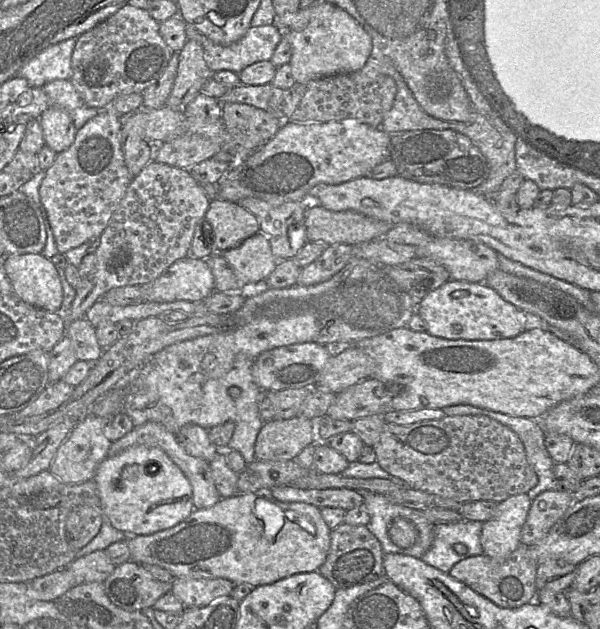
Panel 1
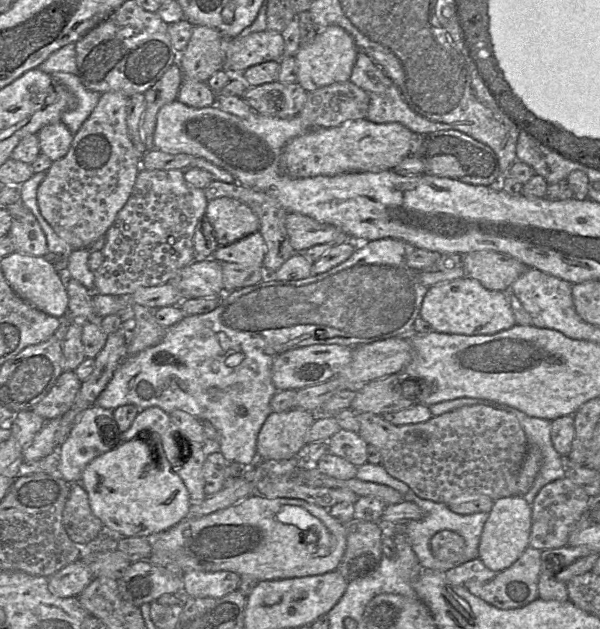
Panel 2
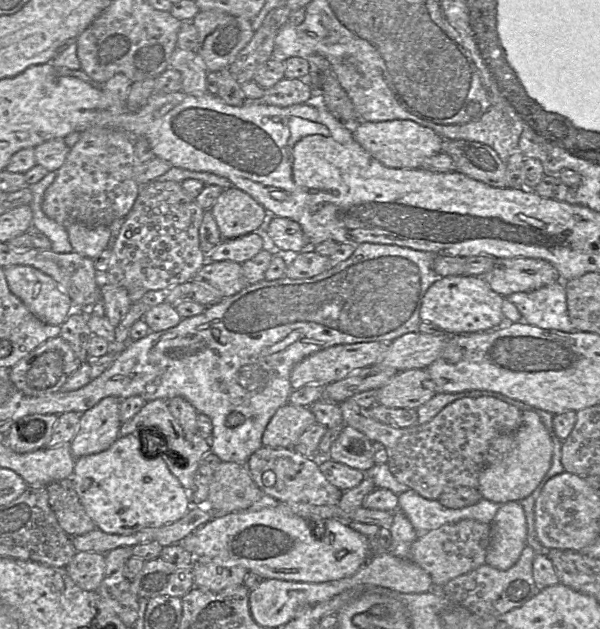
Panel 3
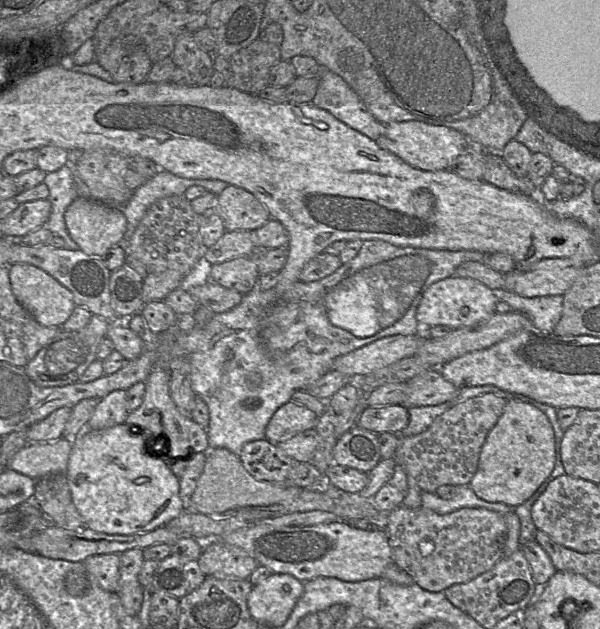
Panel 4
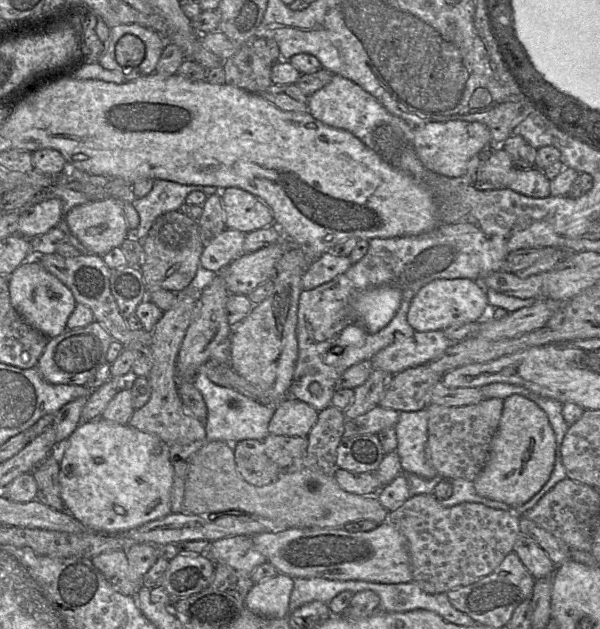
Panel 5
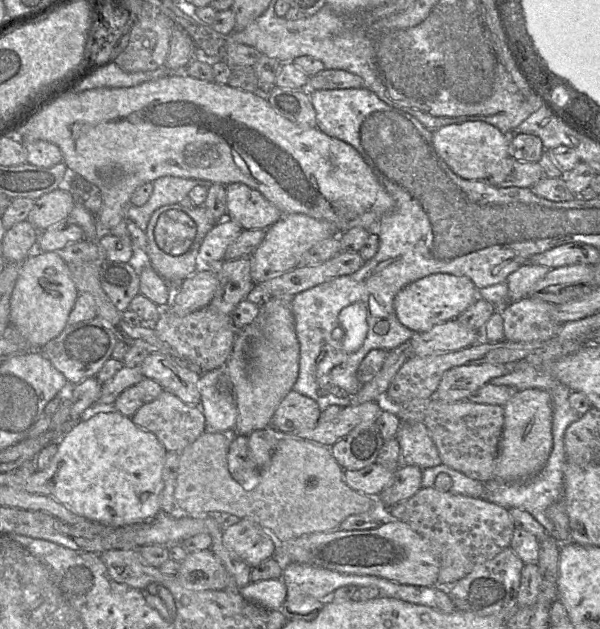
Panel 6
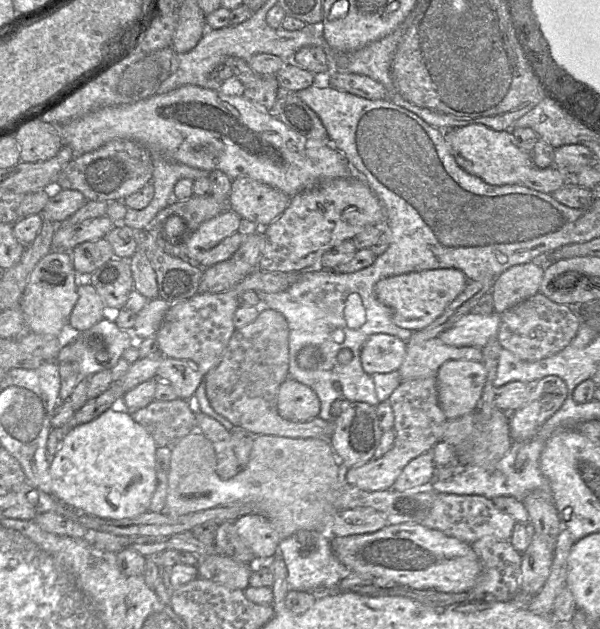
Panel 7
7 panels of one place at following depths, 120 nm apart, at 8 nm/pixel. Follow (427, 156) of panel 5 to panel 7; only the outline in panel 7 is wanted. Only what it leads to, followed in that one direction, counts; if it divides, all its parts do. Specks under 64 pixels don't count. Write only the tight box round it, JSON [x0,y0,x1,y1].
[445,124,533,186]

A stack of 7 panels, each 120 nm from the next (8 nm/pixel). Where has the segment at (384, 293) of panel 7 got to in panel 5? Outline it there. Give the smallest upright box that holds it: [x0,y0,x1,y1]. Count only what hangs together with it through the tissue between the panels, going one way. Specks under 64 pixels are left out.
[409,278,488,332]

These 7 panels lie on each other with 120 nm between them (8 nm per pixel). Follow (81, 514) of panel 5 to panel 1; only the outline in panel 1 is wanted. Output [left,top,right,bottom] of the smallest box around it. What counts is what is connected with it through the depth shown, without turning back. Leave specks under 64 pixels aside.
[93,445,194,537]

